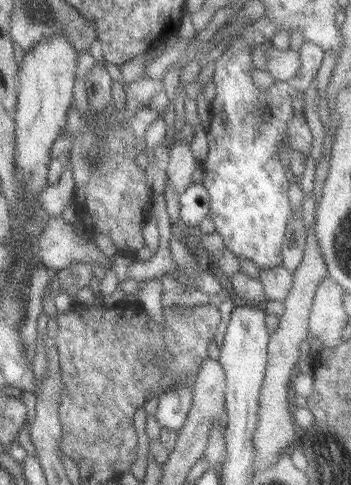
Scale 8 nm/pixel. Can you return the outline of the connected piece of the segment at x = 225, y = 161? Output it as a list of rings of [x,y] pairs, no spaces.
[[[234,39],[212,63],[214,69],[210,80],[215,86],[215,95],[208,103],[210,122],[206,132],[207,153],[200,166],[203,173],[201,186],[209,196],[207,219],[213,222],[223,248],[227,248],[238,259],[251,260],[258,268],[264,269],[281,264],[281,244],[286,225],[292,218],[291,204],[287,199],[289,179],[282,169],[276,148],[284,139],[287,118],[294,113],[291,96],[294,96],[296,89],[303,93],[308,88],[320,66],[323,51],[318,46],[302,42],[298,48],[299,67],[295,81],[274,82],[272,87],[258,90],[250,80],[253,67],[251,50],[242,39]]]

